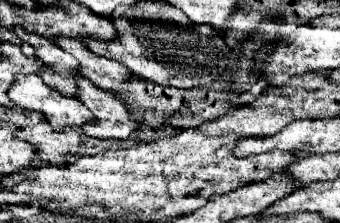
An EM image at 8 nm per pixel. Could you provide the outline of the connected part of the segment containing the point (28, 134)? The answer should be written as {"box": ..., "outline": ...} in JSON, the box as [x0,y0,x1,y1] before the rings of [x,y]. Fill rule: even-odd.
{"box":[16,122,68,166],"outline":[[[48,122],[24,126],[16,132],[16,136],[20,140],[28,140],[28,142],[36,144],[36,152],[44,162],[48,162],[52,166],[62,166],[68,162],[68,154],[62,148],[62,144],[58,142],[58,134],[52,130],[52,126]]]}

